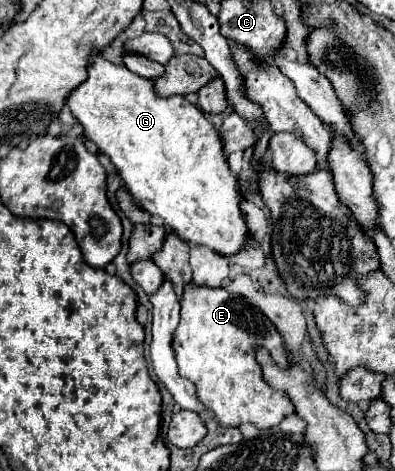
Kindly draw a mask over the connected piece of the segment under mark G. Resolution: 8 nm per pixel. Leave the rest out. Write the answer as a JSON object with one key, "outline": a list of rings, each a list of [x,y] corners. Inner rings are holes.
{"outline":[[[132,50],[122,52],[122,62],[128,70],[122,64],[118,66],[104,60],[100,52],[90,54],[88,78],[68,94],[66,106],[82,126],[84,136],[112,160],[136,204],[140,204],[152,216],[162,218],[182,240],[208,246],[224,256],[238,254],[246,244],[248,226],[240,210],[242,196],[238,192],[236,180],[230,174],[216,128],[204,118],[202,110],[190,104],[184,96],[160,98],[156,90],[152,90],[152,80],[164,74],[162,64],[156,64],[142,54],[132,54]]]}

